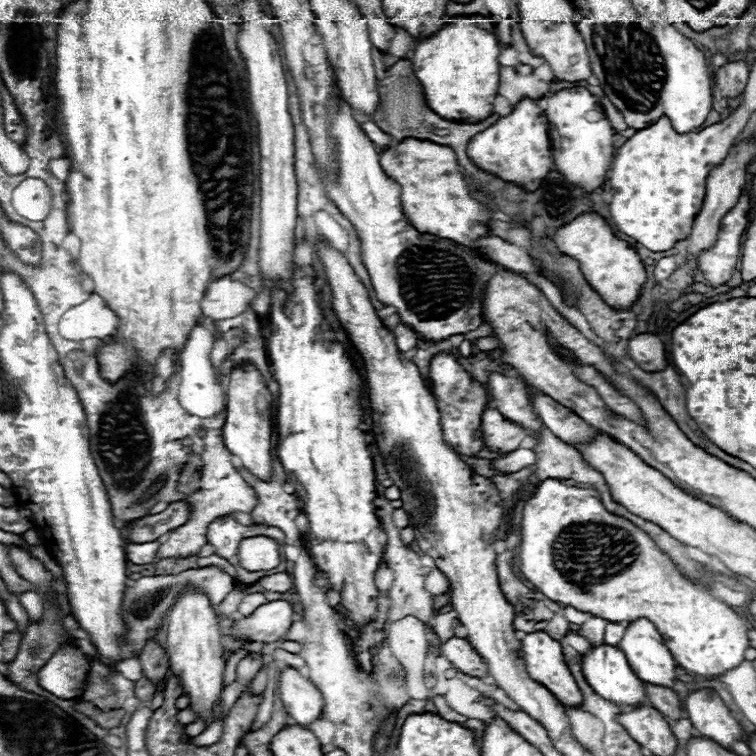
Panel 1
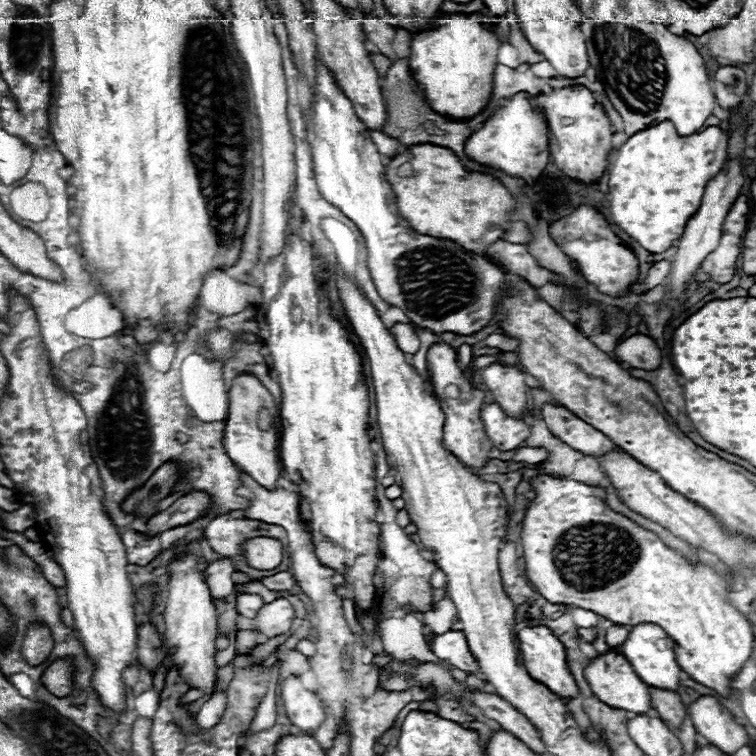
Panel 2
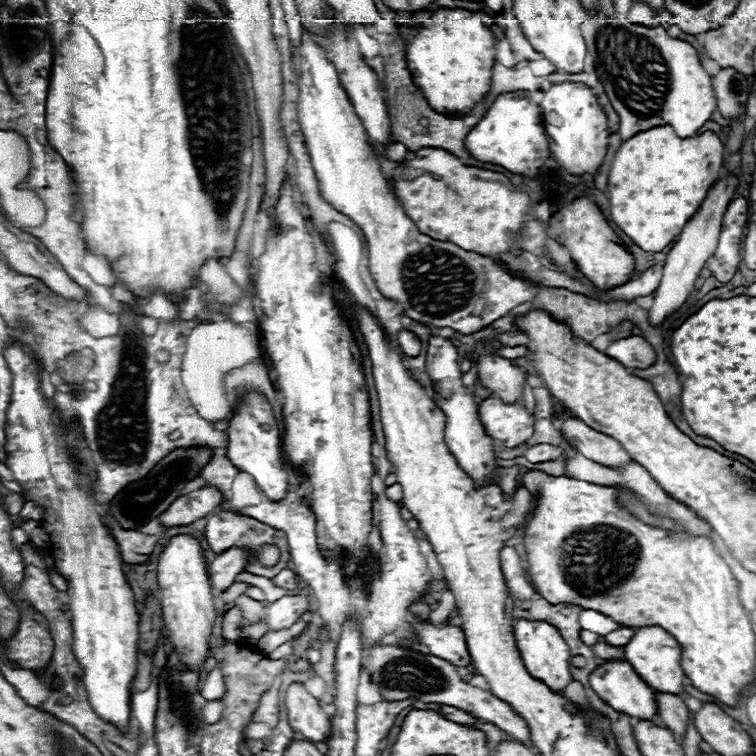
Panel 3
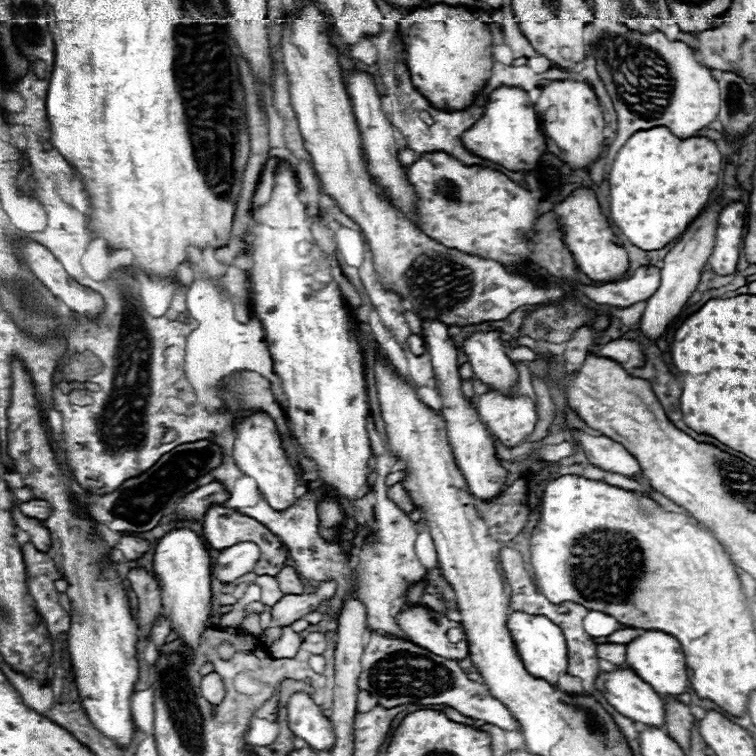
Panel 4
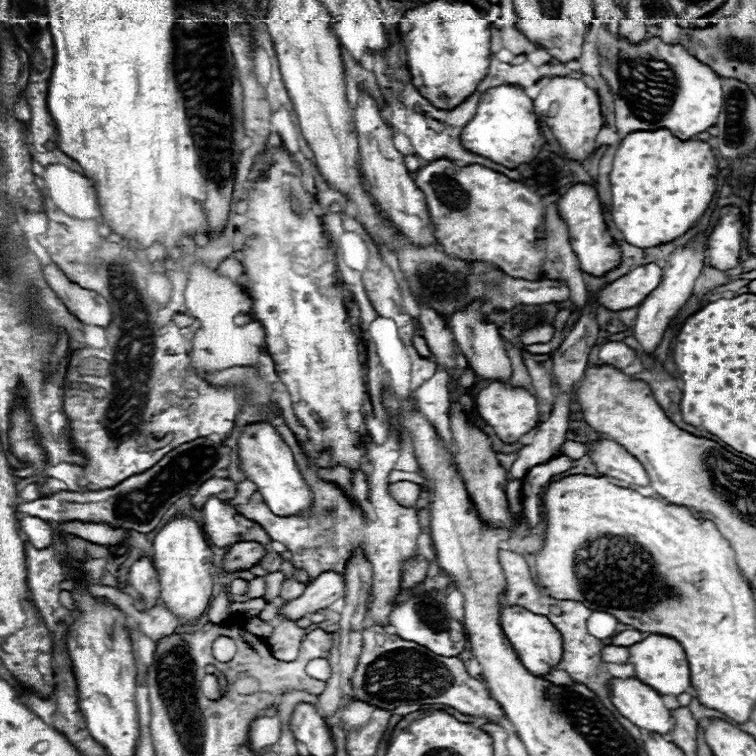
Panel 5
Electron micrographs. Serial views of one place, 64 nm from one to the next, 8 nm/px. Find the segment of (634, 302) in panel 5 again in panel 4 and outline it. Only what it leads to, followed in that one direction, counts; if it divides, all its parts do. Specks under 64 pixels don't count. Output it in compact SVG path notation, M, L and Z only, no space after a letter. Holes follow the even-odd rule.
M640 266L634 270L630 278L610 282L604 286L584 286L580 284L578 292L586 294L590 300L612 306L612 308L628 308L636 302L648 300L652 292L660 286L660 268L658 266Z

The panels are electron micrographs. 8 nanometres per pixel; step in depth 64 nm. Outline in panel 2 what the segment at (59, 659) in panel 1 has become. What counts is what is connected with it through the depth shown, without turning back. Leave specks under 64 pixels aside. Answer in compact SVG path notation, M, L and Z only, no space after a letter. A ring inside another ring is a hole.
M56 660L48 666L48 670L42 676L42 684L48 692L56 694L56 696L68 696L70 688L72 688L72 668L70 662L66 660Z

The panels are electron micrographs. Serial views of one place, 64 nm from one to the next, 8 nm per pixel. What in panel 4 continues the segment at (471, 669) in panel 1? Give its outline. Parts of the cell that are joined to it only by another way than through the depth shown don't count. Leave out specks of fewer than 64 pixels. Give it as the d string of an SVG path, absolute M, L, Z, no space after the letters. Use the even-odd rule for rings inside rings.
M408 606L396 616L400 630L418 646L450 660L464 660L468 654L466 634L460 622L448 620L444 614L428 606Z

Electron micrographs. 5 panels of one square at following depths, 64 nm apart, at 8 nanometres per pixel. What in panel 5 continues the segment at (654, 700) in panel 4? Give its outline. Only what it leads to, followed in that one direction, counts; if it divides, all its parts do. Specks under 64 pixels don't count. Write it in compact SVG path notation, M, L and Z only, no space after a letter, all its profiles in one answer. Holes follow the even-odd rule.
M614 678L610 690L610 700L616 710L640 730L656 732L662 736L674 730L676 722L670 710L664 706L662 696L658 692L652 692L652 688L644 688L640 680Z

